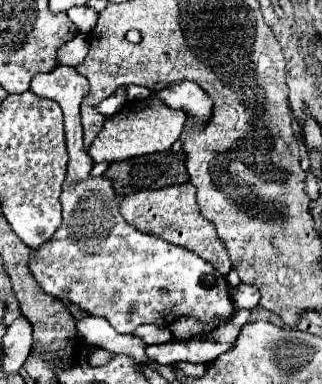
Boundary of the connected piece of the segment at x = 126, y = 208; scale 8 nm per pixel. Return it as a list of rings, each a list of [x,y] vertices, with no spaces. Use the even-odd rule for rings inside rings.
[[[191,182],[173,184],[167,188],[159,188],[159,190],[145,190],[145,192],[129,194],[129,196],[125,196],[125,200],[121,204],[121,216],[137,230],[153,234],[157,238],[163,238],[171,244],[183,246],[183,248],[195,252],[197,256],[209,260],[219,274],[223,274],[223,276],[229,274],[231,258],[227,254],[227,248],[217,238],[215,224],[201,216],[199,206],[197,206],[197,190]]]

